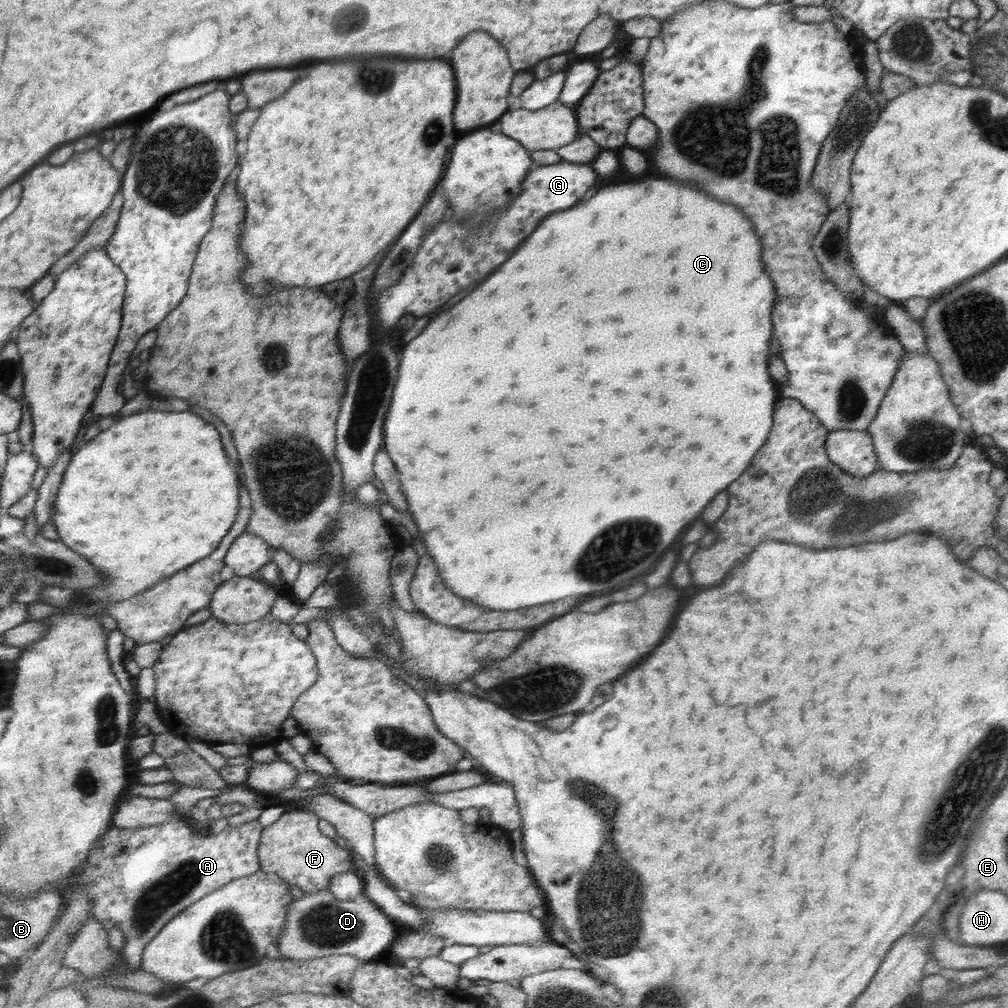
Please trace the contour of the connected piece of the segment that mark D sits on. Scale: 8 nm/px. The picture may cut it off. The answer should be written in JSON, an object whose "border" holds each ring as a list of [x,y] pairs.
{"border":[[[325,888],[292,901],[277,946],[283,958],[292,960],[350,955],[364,962],[378,959],[396,937],[396,922],[372,901],[364,896],[354,901],[338,900]]]}

